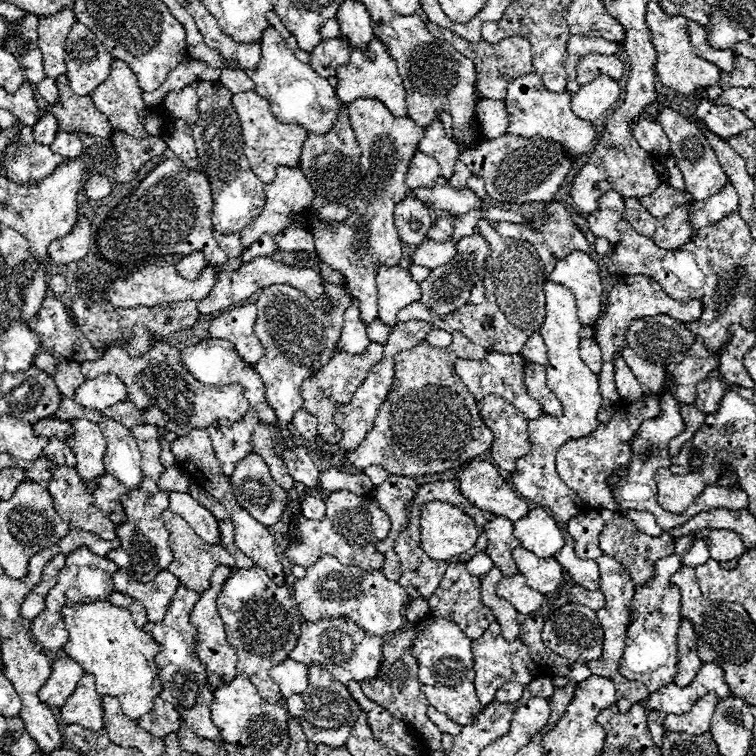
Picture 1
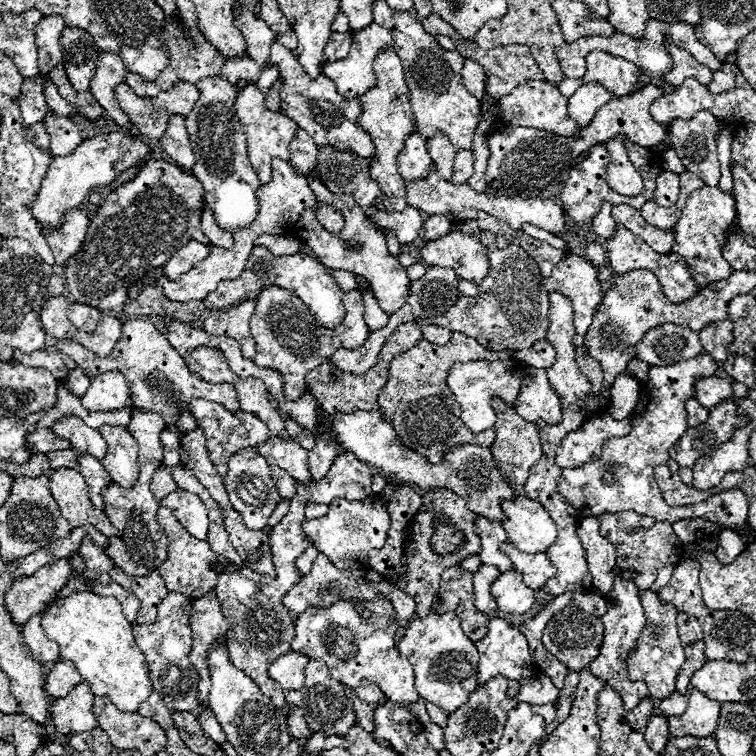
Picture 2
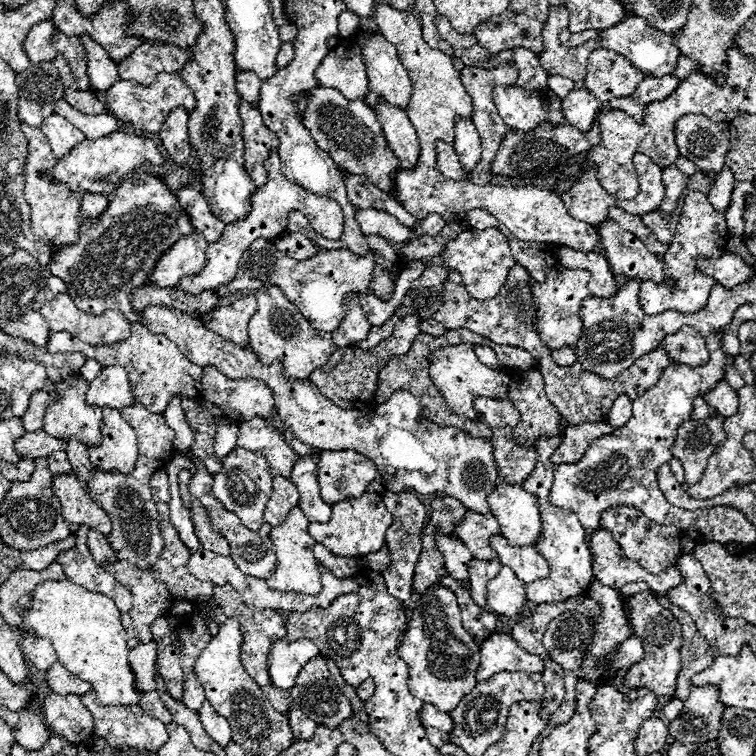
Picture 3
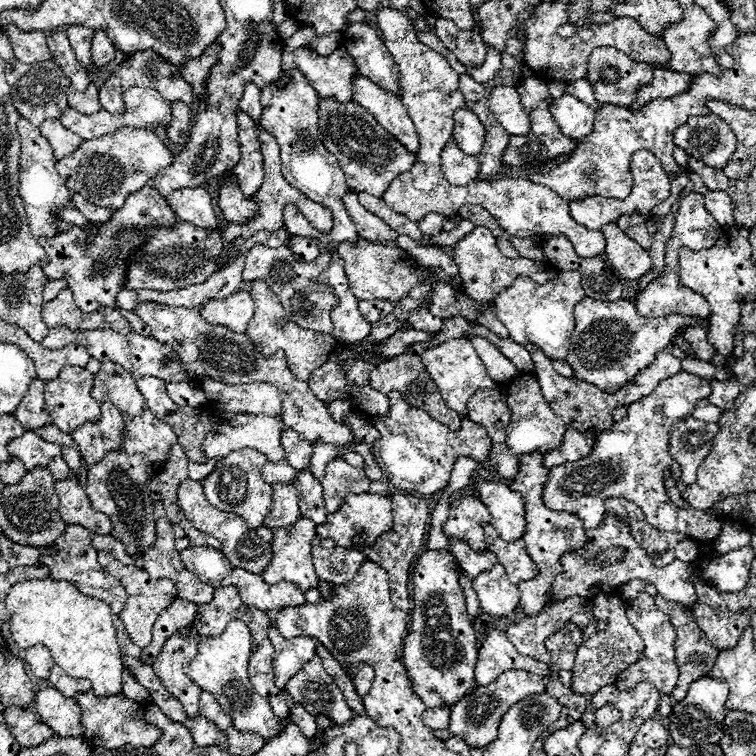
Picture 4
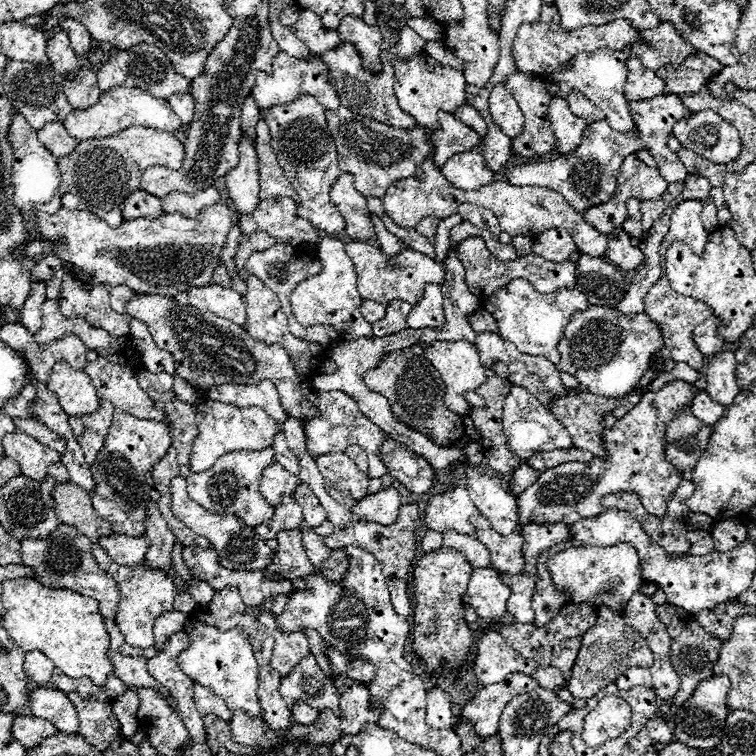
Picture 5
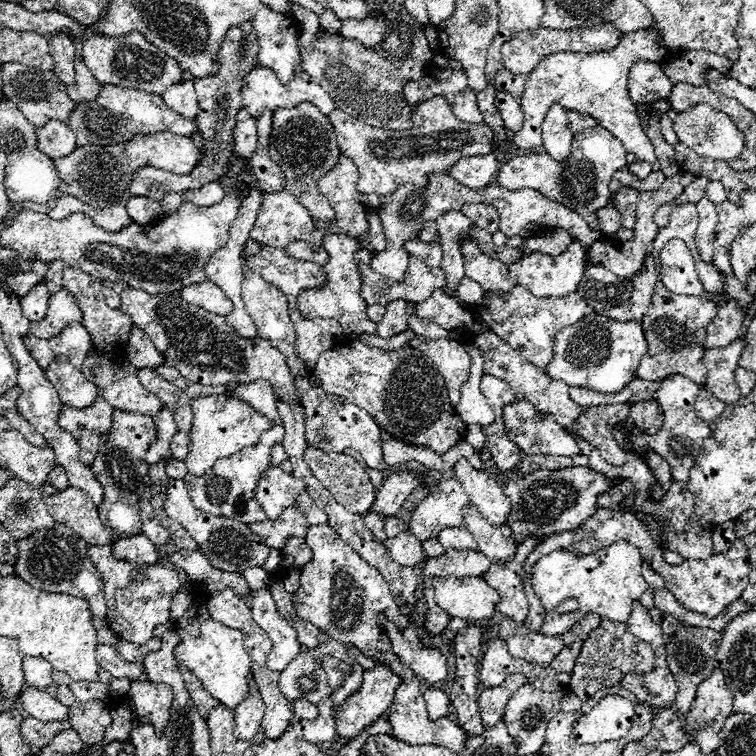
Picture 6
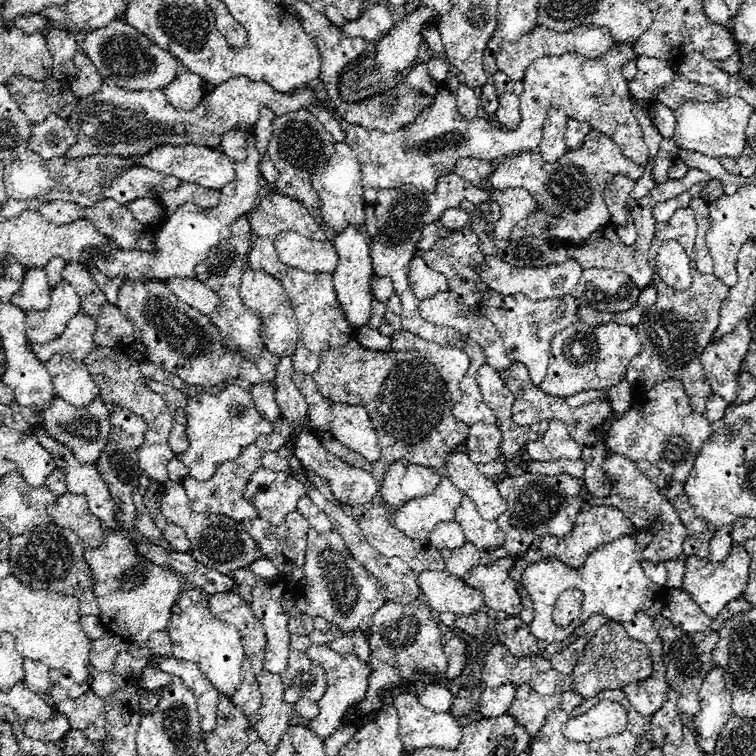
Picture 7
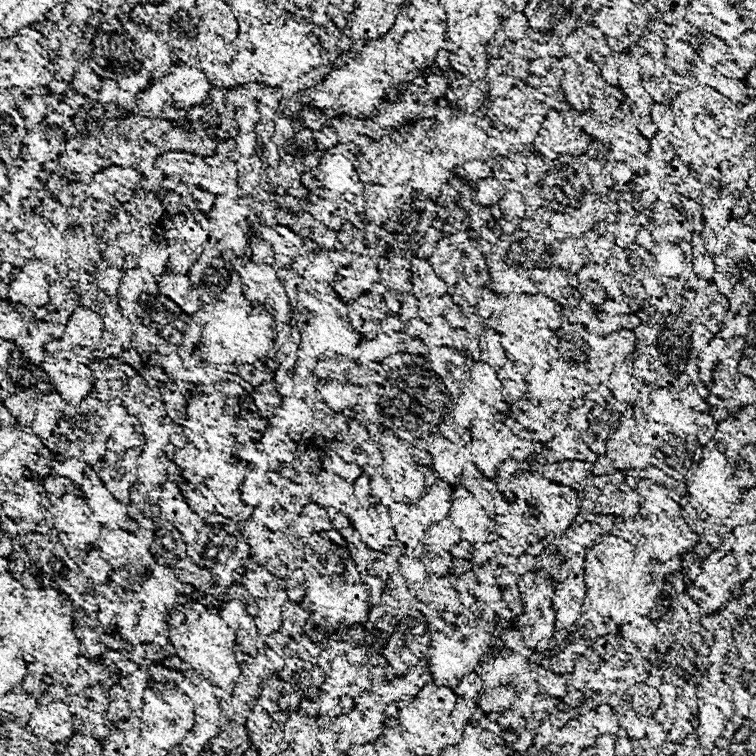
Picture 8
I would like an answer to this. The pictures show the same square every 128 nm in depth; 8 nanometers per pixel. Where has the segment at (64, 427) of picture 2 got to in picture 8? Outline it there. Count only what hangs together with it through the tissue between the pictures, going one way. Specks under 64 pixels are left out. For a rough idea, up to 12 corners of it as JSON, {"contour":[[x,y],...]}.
{"contour":[[60,352],[42,362],[48,382],[68,402],[94,390],[92,370]]}

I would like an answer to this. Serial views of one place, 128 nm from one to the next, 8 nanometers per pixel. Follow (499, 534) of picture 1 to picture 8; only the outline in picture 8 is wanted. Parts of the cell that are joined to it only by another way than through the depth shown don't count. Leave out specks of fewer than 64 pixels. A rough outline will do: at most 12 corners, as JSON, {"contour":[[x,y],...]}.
{"contour":[[384,476],[370,494],[388,506],[400,540],[422,538],[428,524],[448,516],[452,484],[438,478],[418,502],[394,502]]}

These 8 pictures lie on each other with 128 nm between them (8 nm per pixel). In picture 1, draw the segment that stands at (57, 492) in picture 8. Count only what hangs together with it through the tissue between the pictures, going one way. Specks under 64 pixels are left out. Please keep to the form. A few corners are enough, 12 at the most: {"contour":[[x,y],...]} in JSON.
{"contour":[[50,438],[44,450],[56,466],[76,466],[66,442]]}

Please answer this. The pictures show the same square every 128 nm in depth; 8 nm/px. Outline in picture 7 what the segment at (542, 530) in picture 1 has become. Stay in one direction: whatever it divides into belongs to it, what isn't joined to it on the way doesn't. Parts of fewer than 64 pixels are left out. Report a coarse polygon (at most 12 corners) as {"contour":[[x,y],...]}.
{"contour":[[452,452],[446,474],[482,518],[496,520],[506,510],[496,480],[478,472],[462,452]]}

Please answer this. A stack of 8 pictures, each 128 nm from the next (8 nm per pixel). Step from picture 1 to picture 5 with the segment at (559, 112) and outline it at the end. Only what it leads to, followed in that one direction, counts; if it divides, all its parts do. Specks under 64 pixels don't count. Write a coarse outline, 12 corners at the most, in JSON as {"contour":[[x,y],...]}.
{"contour":[[504,84],[490,94],[490,114],[510,138],[524,114]]}

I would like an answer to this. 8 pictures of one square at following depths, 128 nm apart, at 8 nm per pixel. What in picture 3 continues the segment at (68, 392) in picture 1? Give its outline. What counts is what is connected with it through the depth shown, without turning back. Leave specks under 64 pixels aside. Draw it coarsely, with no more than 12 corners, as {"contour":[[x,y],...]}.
{"contour":[[86,360],[80,376],[86,382],[98,376],[102,366],[96,360]]}

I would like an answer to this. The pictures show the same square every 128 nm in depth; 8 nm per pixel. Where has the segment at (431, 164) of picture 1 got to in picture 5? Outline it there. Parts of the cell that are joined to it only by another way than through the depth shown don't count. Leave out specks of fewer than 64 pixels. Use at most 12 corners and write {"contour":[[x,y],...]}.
{"contour":[[410,30],[382,50],[382,74],[362,68],[352,44],[322,54],[338,96],[352,112],[412,130],[398,106],[394,60],[424,50]]}

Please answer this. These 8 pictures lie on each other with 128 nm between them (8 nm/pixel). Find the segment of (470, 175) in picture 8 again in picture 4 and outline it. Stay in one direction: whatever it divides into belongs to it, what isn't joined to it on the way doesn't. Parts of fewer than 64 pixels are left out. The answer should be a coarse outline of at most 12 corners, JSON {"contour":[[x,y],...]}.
{"contour":[[454,142],[442,150],[442,172],[450,184],[478,180],[478,158]]}

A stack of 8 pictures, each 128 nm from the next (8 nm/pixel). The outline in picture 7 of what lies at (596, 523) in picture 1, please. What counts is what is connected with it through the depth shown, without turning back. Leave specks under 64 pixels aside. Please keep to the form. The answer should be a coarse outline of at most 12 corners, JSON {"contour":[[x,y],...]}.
{"contour":[[606,622],[574,666],[584,700],[652,674],[650,652]]}

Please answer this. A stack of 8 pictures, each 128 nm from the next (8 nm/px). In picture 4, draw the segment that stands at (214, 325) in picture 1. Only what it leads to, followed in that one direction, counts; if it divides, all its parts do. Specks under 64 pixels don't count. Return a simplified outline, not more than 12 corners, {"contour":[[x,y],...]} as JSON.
{"contour":[[250,292],[208,300],[208,324],[244,334],[254,316]]}

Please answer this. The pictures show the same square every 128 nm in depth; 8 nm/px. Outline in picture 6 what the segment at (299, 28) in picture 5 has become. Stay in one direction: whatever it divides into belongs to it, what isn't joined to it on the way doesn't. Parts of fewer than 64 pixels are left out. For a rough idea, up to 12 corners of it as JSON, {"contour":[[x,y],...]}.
{"contour":[[332,10],[318,16],[320,28],[328,34],[340,32],[340,20]]}

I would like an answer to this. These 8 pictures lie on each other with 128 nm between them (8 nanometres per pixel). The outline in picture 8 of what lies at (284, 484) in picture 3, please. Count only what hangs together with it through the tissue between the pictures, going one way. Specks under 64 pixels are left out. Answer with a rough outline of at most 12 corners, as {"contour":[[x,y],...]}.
{"contour":[[300,518],[284,530],[238,522],[250,560],[276,576],[304,562],[312,528]]}

